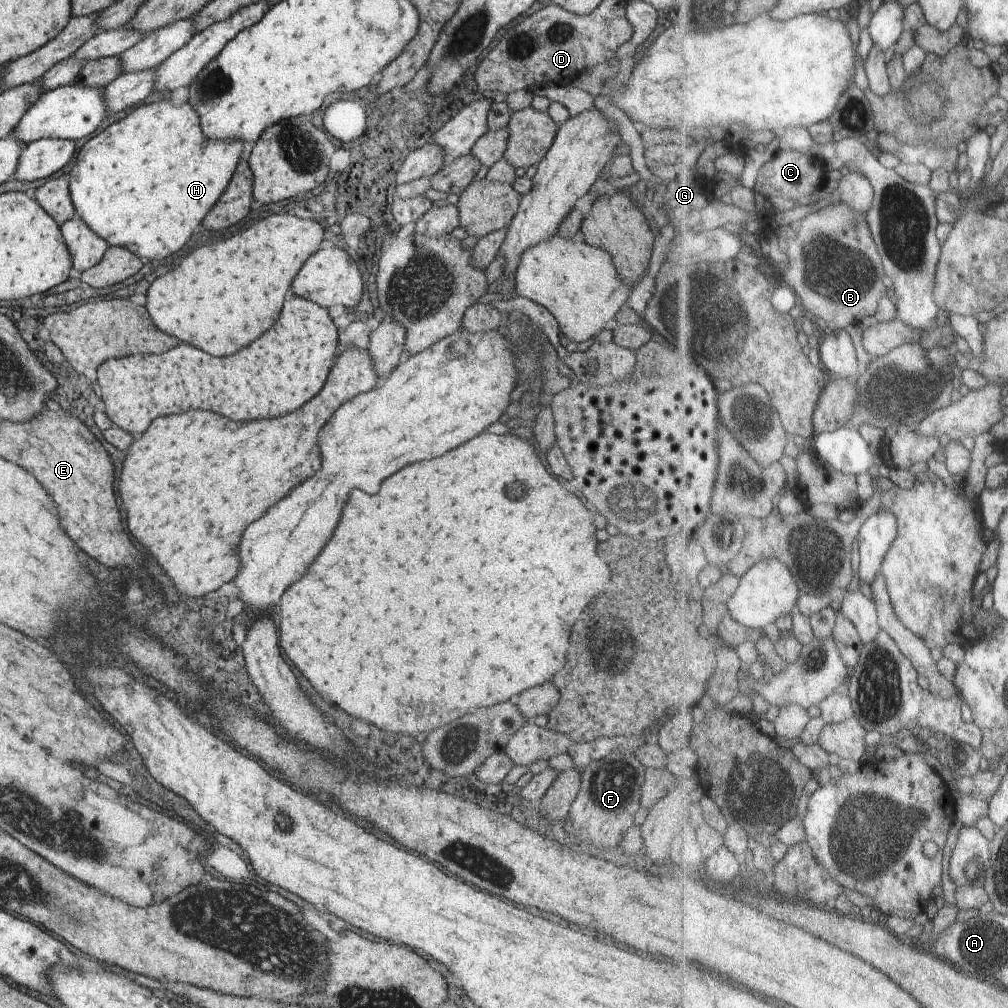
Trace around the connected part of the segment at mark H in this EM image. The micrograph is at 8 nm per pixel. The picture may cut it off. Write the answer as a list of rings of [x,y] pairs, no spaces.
[[[169,101],[153,102],[145,106],[137,106],[135,111],[127,114],[125,118],[121,118],[119,122],[113,122],[110,126],[107,126],[105,130],[101,130],[99,134],[91,136],[77,152],[77,158],[71,166],[71,170],[67,175],[68,178],[68,190],[70,202],[74,209],[75,217],[78,217],[91,232],[96,236],[99,236],[108,247],[120,247],[129,250],[133,255],[137,256],[143,261],[161,260],[167,258],[171,254],[179,252],[185,243],[189,240],[193,234],[196,226],[202,222],[205,214],[213,207],[213,204],[217,202],[219,196],[227,189],[229,182],[231,181],[233,172],[240,161],[240,155],[242,153],[242,143],[240,141],[211,141],[205,139],[201,133],[197,116],[194,109],[189,107],[186,102],[181,106],[172,106]]]

